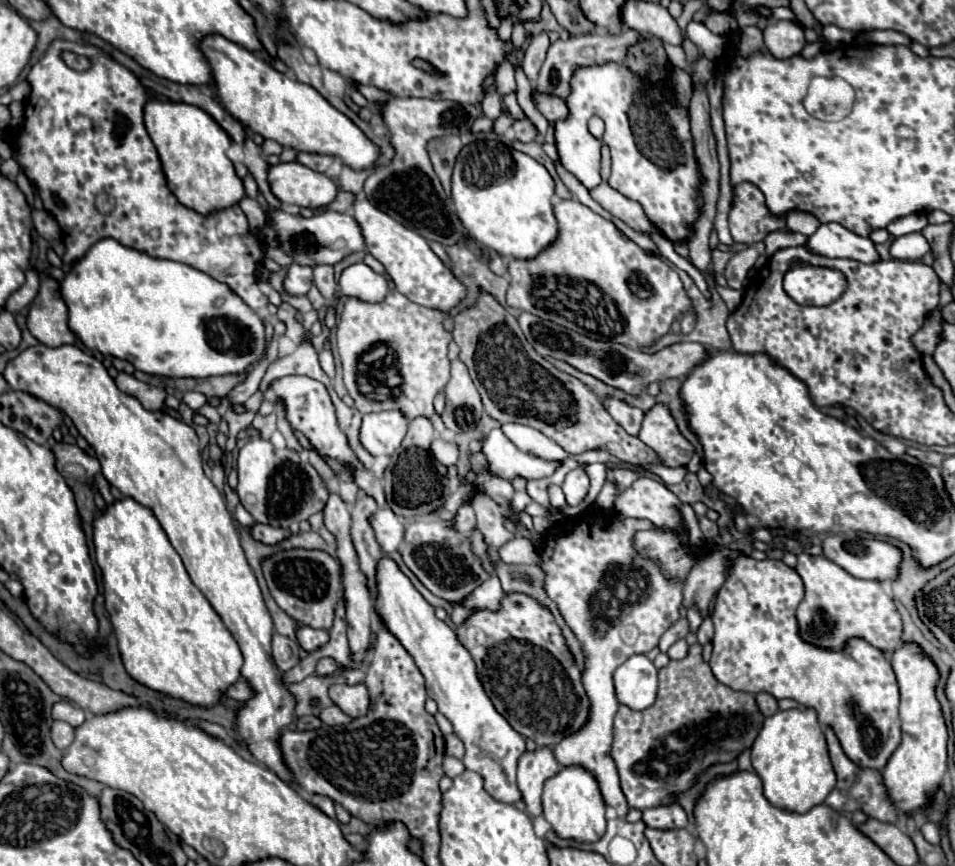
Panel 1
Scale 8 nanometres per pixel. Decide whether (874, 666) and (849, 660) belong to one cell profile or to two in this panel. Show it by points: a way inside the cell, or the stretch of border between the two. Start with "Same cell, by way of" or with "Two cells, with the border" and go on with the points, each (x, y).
Same cell, by way of (862, 674)

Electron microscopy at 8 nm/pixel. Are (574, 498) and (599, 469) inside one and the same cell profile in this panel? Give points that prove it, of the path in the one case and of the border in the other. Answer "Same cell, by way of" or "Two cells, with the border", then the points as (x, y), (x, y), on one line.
Two cells, with the border (583, 506), (584, 500), (587, 498), (590, 489), (590, 481), (587, 477), (587, 472), (584, 468), (585, 466)

